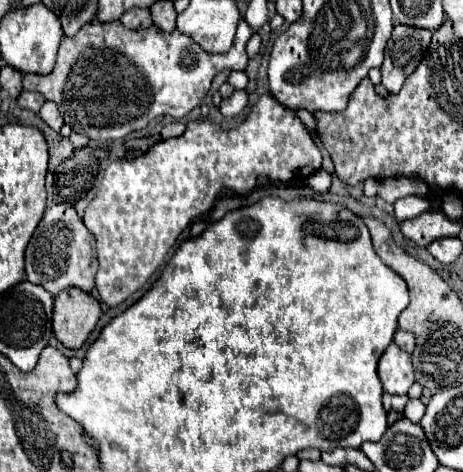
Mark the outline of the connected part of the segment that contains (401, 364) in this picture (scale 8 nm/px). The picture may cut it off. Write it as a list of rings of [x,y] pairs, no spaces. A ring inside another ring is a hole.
[[[390,344],[378,362],[378,378],[388,394],[406,394],[414,384],[410,354],[400,352],[396,344]]]

